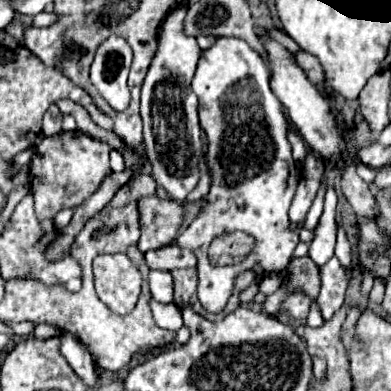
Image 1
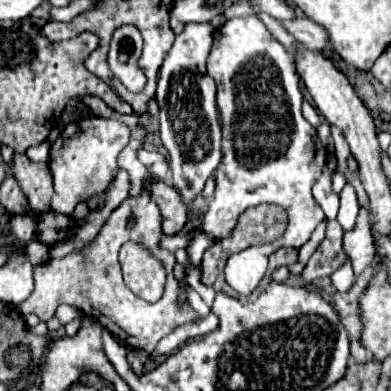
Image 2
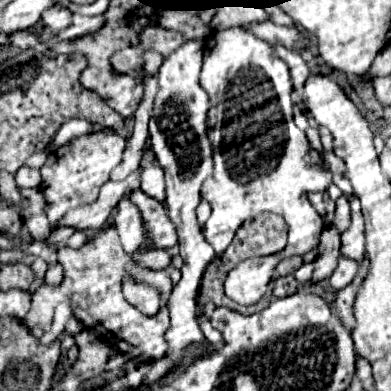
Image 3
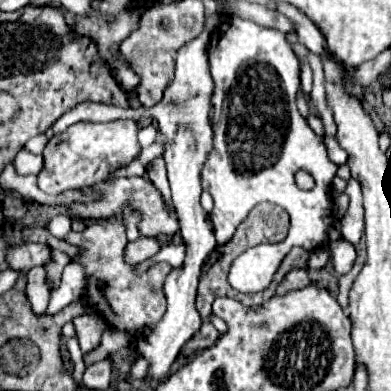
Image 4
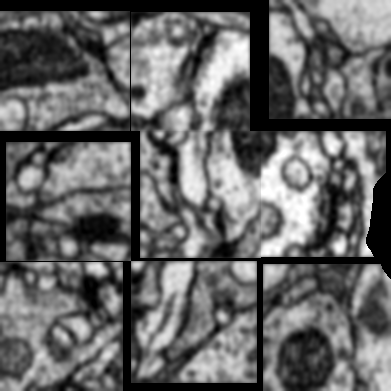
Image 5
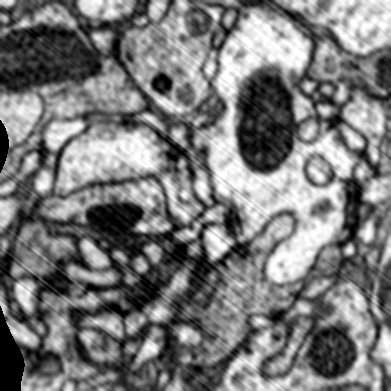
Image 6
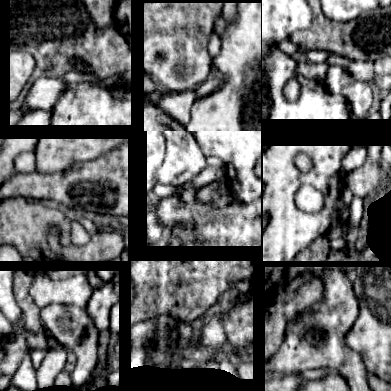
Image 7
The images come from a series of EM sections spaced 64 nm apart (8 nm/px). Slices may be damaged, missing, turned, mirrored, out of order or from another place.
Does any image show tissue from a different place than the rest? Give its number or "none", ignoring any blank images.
none

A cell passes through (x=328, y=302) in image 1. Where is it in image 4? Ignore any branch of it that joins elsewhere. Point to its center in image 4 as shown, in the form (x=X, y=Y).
(x=353, y=226)

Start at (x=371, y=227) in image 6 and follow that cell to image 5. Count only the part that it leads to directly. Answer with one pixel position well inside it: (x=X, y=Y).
(x=337, y=243)

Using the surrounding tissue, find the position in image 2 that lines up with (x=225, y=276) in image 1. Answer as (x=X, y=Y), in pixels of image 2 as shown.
(x=254, y=254)

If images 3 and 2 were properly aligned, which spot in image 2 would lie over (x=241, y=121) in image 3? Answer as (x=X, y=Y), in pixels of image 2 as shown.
(x=247, y=110)

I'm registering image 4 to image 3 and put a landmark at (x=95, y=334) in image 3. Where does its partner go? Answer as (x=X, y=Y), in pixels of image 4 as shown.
(x=94, y=317)

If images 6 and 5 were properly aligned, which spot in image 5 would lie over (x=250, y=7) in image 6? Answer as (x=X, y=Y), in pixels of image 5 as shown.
(x=231, y=21)

